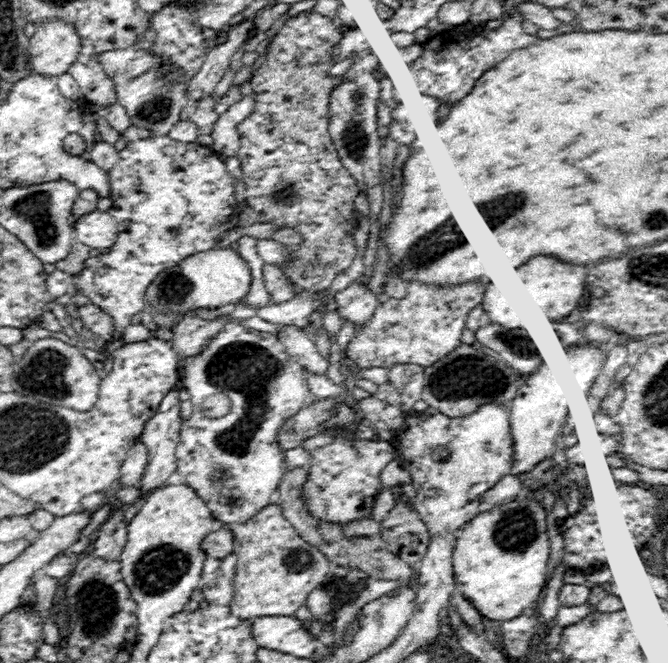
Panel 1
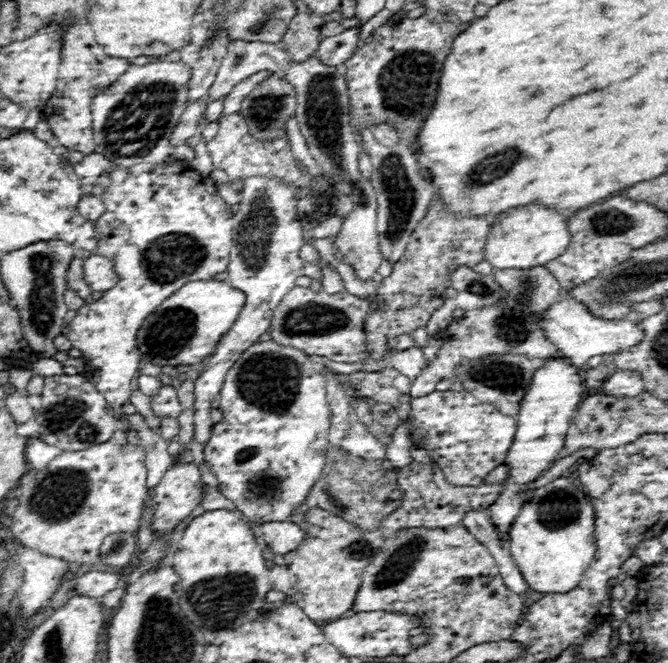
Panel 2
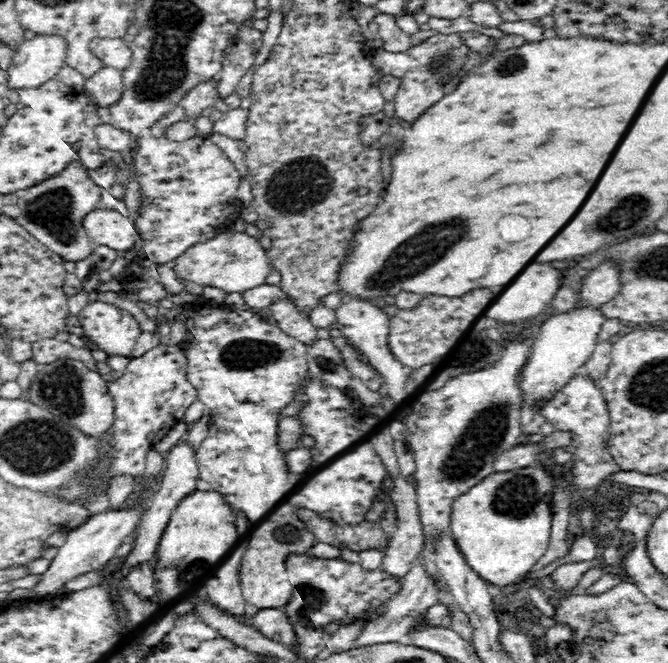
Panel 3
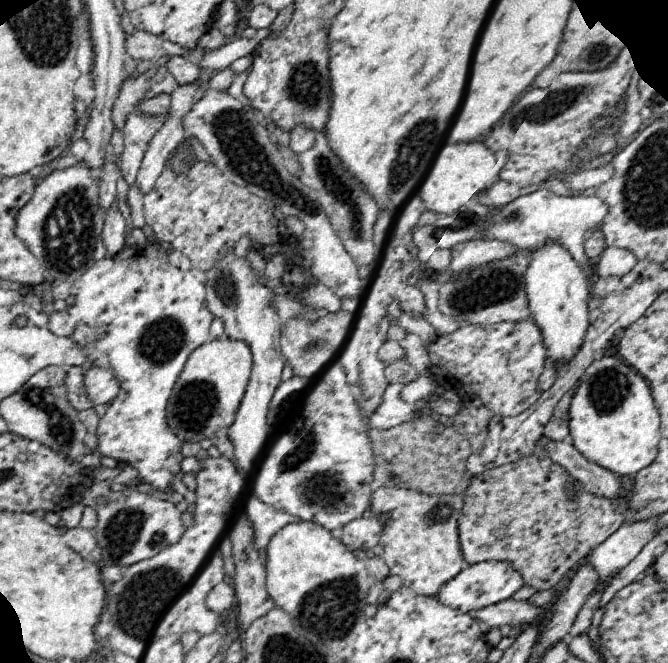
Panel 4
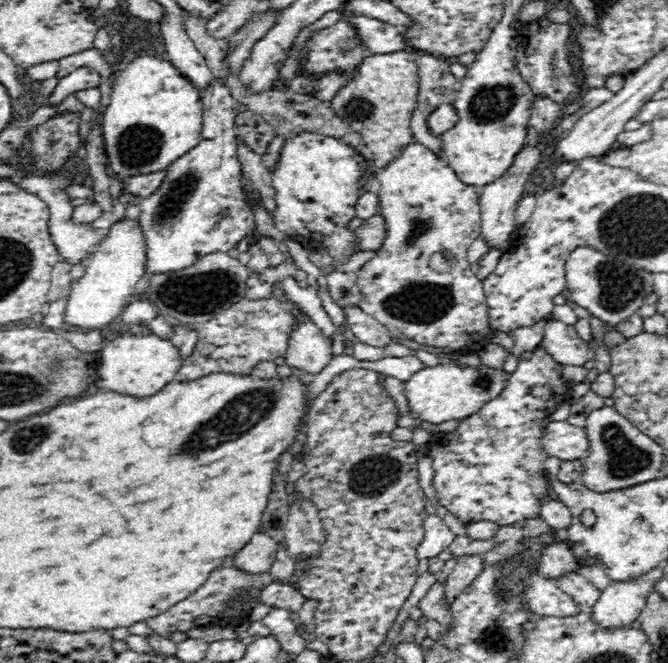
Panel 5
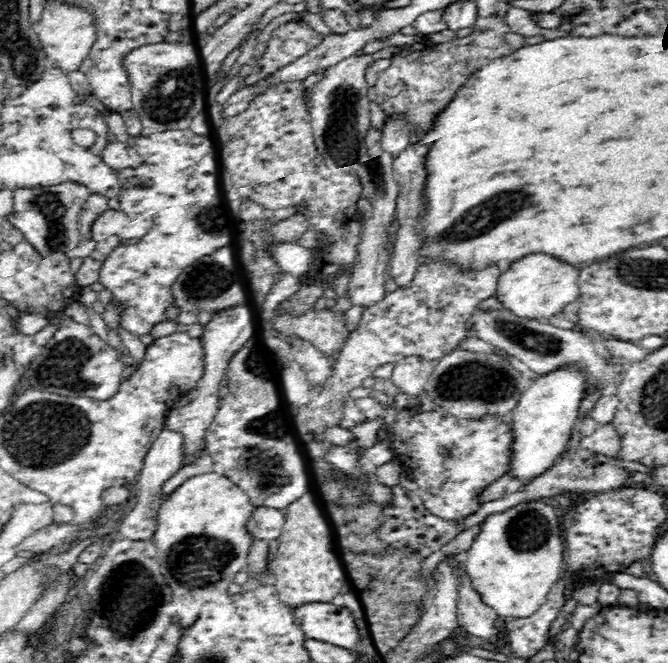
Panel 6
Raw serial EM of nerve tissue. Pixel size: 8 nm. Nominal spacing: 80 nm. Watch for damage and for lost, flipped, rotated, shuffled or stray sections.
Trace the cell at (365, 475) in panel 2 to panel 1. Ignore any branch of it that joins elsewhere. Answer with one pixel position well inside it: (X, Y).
(356, 546)

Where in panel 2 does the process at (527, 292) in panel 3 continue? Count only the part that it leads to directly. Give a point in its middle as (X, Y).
(527, 237)

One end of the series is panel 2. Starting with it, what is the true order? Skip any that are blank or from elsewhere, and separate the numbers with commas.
2, 4, 6, 1, 5, 3

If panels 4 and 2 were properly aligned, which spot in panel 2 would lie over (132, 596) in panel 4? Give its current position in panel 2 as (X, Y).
(43, 480)

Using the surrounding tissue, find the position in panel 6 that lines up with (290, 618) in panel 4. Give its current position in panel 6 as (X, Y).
(159, 551)

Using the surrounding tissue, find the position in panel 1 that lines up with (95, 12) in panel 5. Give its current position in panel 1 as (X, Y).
(557, 659)

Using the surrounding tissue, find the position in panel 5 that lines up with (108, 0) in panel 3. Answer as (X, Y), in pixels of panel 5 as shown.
(561, 655)

